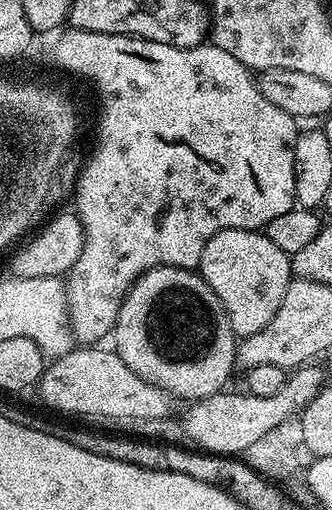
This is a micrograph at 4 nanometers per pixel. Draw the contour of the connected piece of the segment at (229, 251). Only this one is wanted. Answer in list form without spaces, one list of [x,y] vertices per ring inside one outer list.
[[[224,228],[206,242],[198,272],[221,300],[237,337],[258,334],[278,314],[288,284],[294,279],[289,253],[278,250],[263,231]]]

